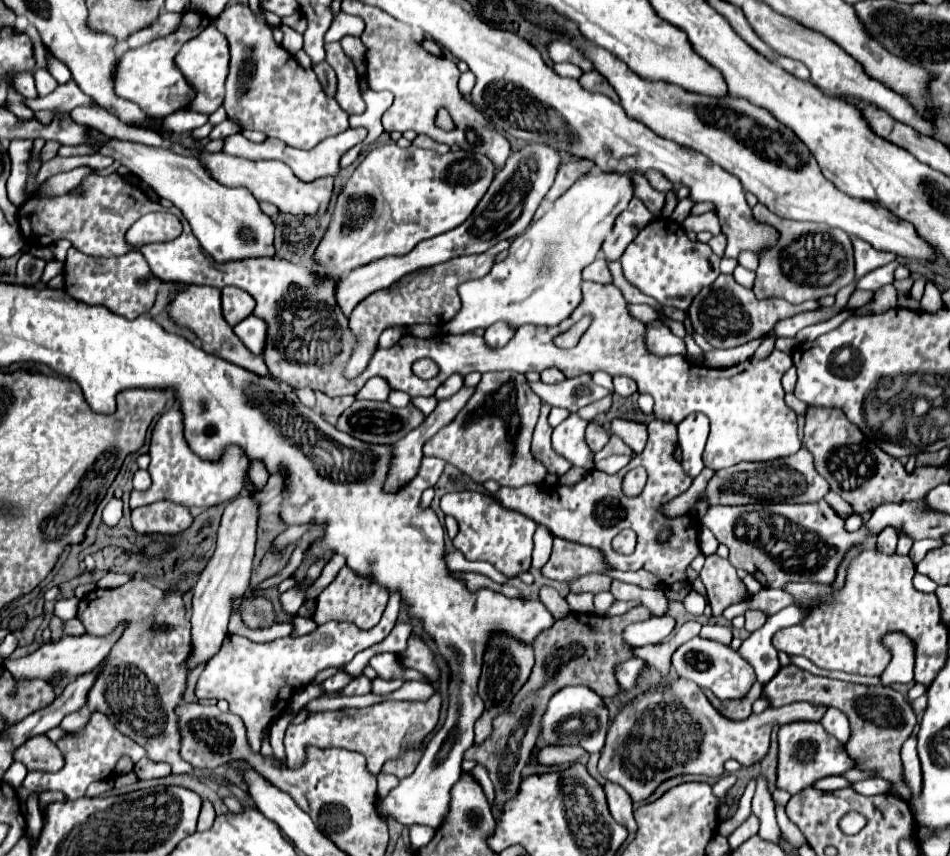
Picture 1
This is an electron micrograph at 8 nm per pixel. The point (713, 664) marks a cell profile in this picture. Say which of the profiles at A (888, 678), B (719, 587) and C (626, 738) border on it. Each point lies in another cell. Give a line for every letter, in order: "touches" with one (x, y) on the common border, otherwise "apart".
A: apart
B: apart
C: touches (691, 681)

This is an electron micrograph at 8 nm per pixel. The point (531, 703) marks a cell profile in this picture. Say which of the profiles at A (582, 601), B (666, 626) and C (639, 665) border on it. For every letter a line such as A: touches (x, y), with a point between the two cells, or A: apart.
A: touches (581, 612)
B: touches (626, 628)
C: touches (616, 674)

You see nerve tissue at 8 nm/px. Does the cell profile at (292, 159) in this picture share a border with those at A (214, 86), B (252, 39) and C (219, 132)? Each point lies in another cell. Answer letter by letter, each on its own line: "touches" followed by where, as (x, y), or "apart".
A: apart
B: touches (306, 148)
C: touches (230, 135)

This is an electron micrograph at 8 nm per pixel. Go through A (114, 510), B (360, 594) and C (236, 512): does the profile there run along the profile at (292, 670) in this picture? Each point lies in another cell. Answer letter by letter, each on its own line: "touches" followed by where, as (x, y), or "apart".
A: apart
B: touches (355, 623)
C: touches (218, 650)

